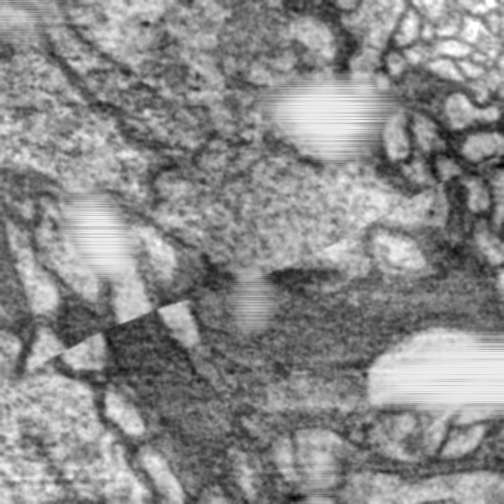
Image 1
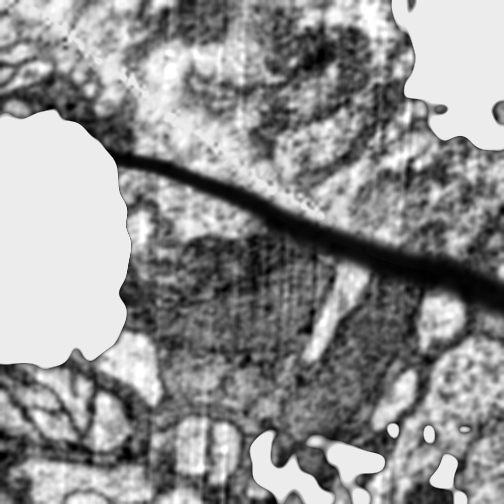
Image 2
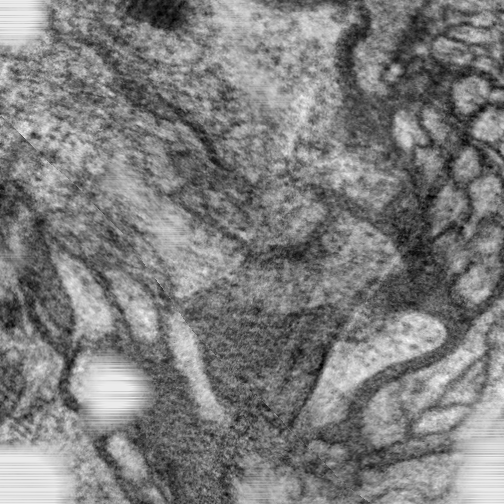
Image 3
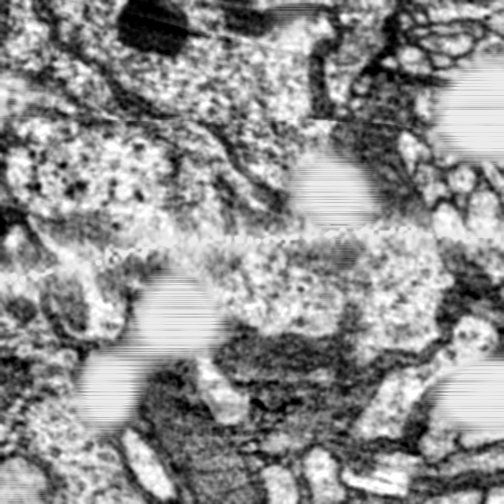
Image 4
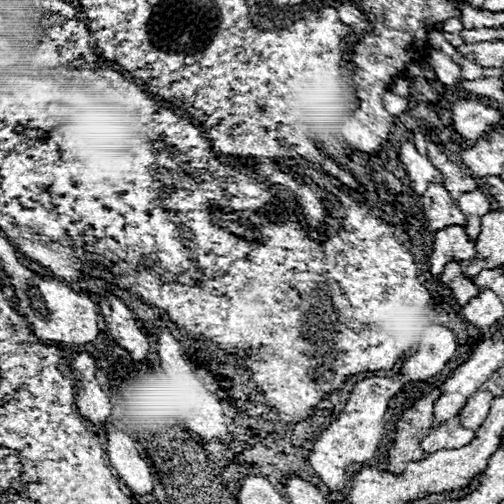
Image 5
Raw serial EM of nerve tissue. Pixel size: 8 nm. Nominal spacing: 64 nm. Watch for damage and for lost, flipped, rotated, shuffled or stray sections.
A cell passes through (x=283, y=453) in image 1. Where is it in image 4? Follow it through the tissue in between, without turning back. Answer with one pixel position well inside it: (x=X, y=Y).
(x=318, y=467)

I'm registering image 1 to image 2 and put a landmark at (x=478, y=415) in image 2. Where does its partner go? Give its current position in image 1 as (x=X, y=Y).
(x=43, y=435)

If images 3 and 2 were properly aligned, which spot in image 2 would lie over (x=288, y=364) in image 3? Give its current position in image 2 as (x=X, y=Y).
(x=195, y=355)

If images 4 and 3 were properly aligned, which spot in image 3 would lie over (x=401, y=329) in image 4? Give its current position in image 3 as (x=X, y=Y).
(x=344, y=313)

